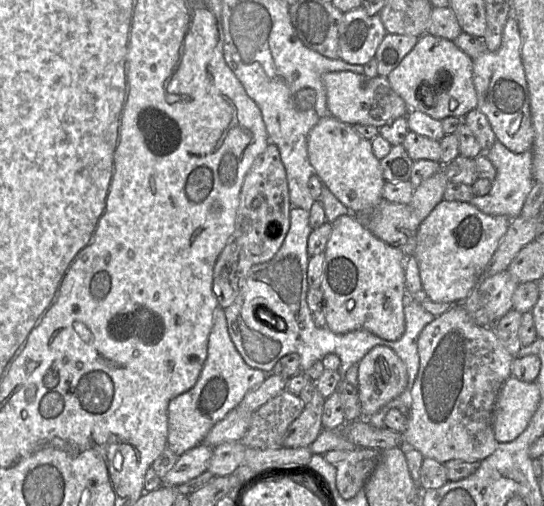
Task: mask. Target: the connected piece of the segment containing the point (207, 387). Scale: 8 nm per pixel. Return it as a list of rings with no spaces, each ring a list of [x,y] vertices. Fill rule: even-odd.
[[[217,306],[209,334],[207,355],[196,384],[170,400],[167,446],[177,456],[201,444],[210,429],[236,408],[244,396],[259,386],[267,373],[249,367],[236,350],[228,332],[224,309]]]

